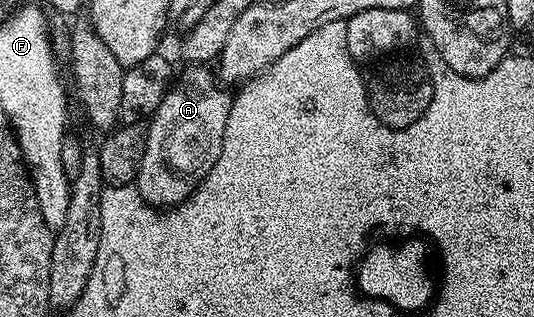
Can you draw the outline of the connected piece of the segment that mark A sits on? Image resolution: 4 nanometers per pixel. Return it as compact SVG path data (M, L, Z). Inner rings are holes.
M187 66L183 77L176 79L171 89L165 94L161 106L151 115L147 124L147 145L145 158L141 158L141 170L137 187L139 196L152 206L174 206L188 200L195 192L196 186L209 174L213 162L221 154L225 126L229 122L229 110L233 99L226 87L220 86L214 71L207 66Z

